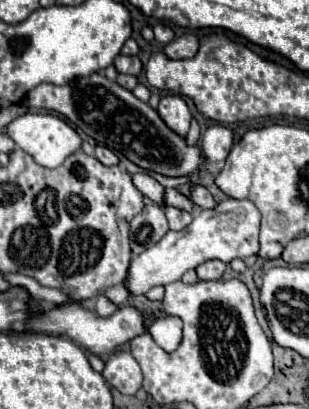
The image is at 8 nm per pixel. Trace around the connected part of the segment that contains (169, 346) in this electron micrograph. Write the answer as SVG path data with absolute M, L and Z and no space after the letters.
M157 318L149 328L153 340L167 352L175 350L181 342L181 320L179 318Z

